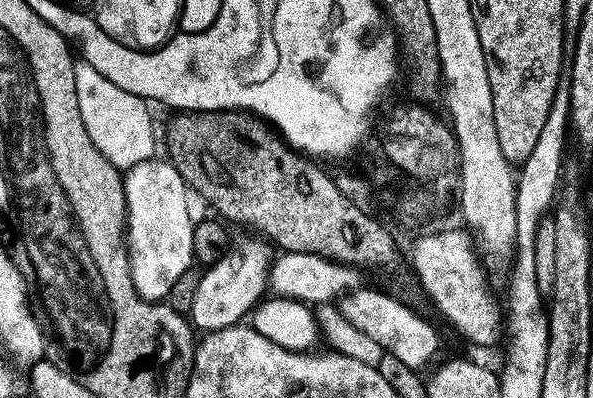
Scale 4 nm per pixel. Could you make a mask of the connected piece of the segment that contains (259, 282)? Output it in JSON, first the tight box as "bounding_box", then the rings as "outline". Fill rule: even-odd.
{"bounding_box":[189,245,273,334],"outline":[[[249,245],[241,255],[226,254],[220,262],[210,266],[200,279],[191,301],[189,319],[194,328],[201,333],[213,334],[242,324],[258,306],[261,293],[268,288],[272,263],[273,256],[267,246]]]}

